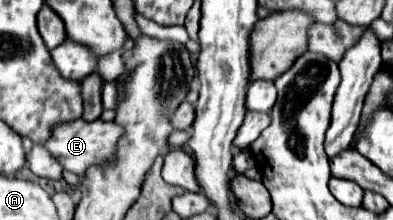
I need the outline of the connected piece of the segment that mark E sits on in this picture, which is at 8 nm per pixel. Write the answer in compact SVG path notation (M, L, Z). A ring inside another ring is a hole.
M82 118L72 120L70 124L58 124L54 132L50 134L50 140L42 142L42 146L62 164L64 170L74 172L78 176L84 176L88 166L94 164L114 164L116 158L116 142L122 136L122 128L114 122L84 122Z

